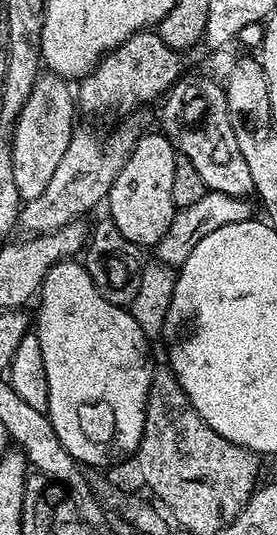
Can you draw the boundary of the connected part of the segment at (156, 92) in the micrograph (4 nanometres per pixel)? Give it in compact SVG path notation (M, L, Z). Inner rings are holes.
M145 31L130 35L99 61L85 77L78 81L78 109L81 114L93 113L104 117L107 113L128 113L147 101L163 98L168 90L181 80L184 61L177 50L161 39L159 32Z

